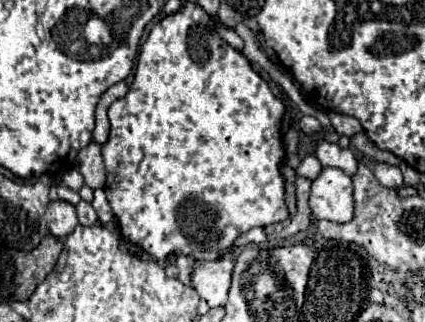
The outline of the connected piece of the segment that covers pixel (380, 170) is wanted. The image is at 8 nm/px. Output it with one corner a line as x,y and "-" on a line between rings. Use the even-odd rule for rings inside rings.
377,163
375,167
375,177
379,179
379,183
383,183
385,187
395,187
399,189
403,185
403,175
395,165
389,163

